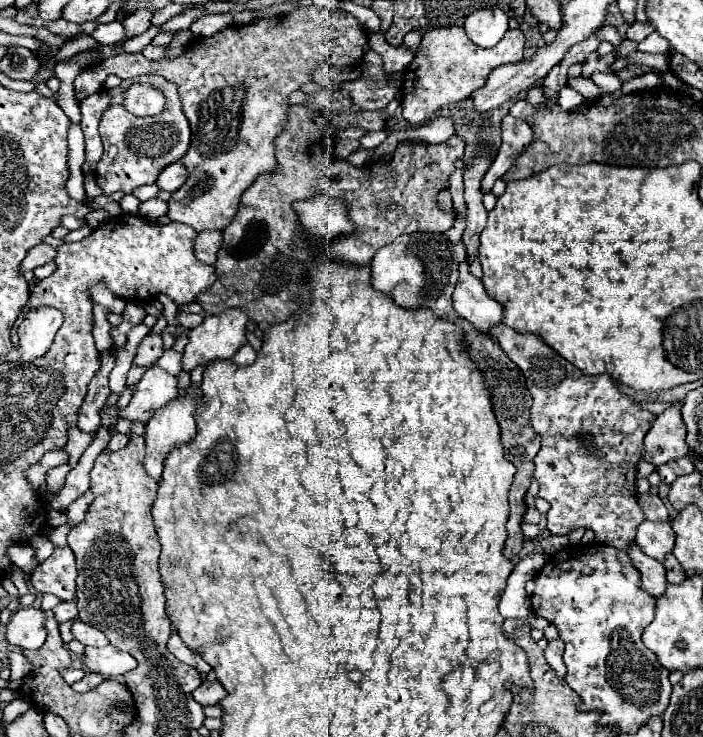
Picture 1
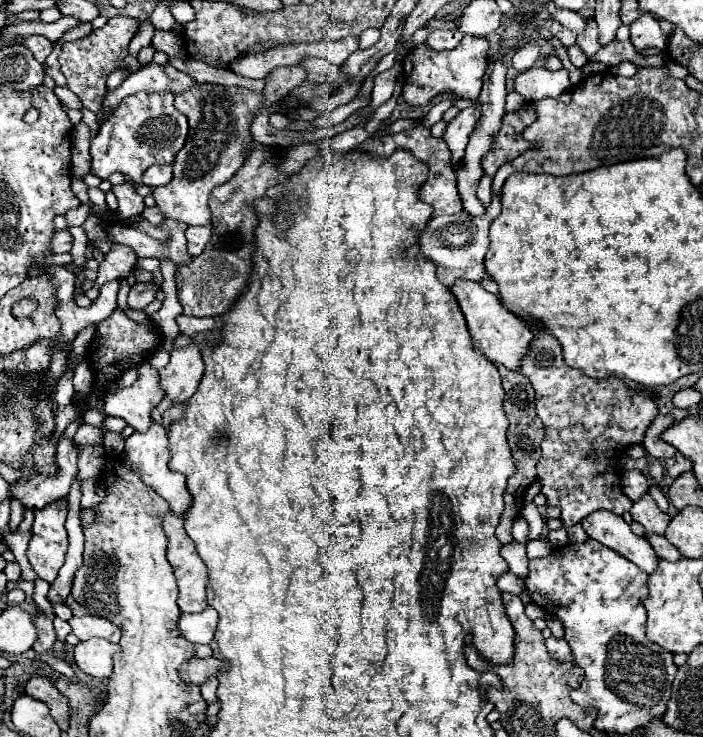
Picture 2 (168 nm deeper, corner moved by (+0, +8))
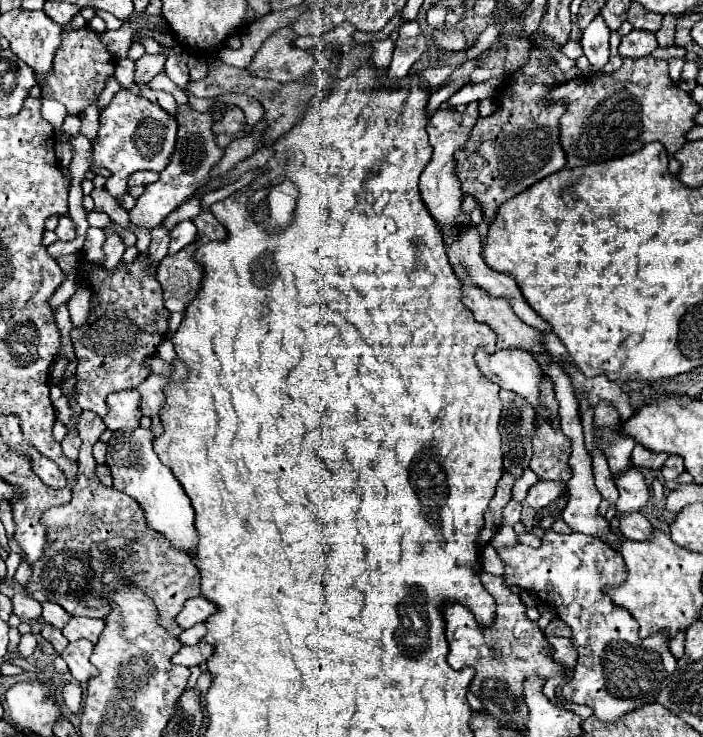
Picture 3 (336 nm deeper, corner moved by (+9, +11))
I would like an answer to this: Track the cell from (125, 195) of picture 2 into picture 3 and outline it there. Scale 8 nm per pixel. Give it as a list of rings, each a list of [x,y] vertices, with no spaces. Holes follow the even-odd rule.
[[[120,89],[114,99],[100,113],[100,129],[92,143],[90,163],[96,167],[108,167],[112,177],[106,181],[106,191],[118,199],[128,193],[128,177],[140,169],[162,171],[168,165],[168,157],[176,143],[176,119],[160,105],[144,99],[132,89]]]

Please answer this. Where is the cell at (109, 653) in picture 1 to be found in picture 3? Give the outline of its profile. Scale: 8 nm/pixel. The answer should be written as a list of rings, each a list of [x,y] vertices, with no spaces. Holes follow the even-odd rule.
[[[76,641],[76,643],[70,643],[60,655],[64,657],[64,661],[68,663],[68,669],[72,673],[72,677],[80,683],[86,683],[90,677],[94,677],[98,671],[96,667],[90,663],[90,655],[92,655],[92,649],[94,649],[94,643],[90,641]]]

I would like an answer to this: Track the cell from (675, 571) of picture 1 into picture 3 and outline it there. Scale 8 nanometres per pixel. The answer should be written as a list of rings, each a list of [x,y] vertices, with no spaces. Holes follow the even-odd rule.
[[[630,513],[630,515],[620,515],[620,531],[624,537],[632,539],[632,541],[646,541],[648,537],[652,537],[652,523],[642,515],[642,513]]]

